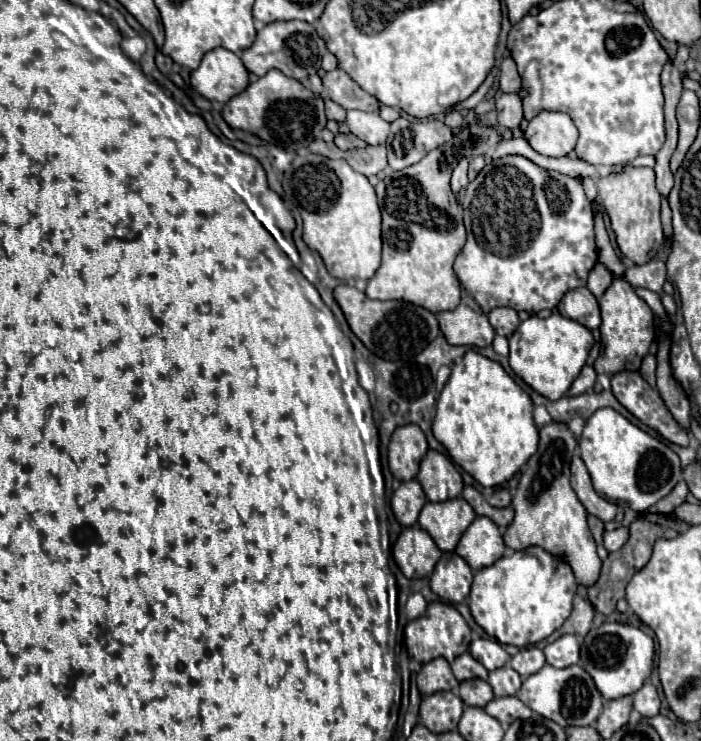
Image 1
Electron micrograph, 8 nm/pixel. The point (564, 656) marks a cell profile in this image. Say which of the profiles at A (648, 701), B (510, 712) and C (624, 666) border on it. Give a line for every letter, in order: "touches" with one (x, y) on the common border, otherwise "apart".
A: apart
B: apart
C: touches (579, 650)

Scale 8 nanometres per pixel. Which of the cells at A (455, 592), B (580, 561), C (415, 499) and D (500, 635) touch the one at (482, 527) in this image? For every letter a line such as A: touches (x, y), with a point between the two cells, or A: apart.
A: touches (464, 561)
B: touches (503, 540)
C: apart
D: touches (492, 563)

